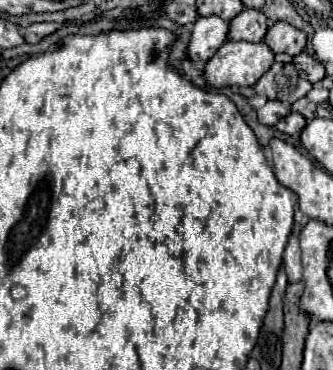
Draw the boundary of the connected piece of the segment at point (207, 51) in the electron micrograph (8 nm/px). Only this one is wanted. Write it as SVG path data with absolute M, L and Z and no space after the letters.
M219 16L199 18L193 26L193 36L189 44L191 60L209 60L221 44L229 38L229 22Z

